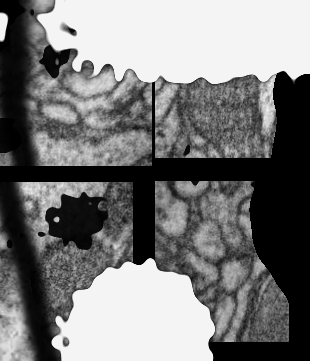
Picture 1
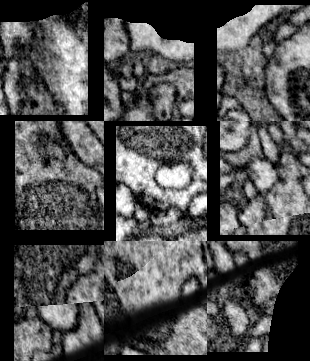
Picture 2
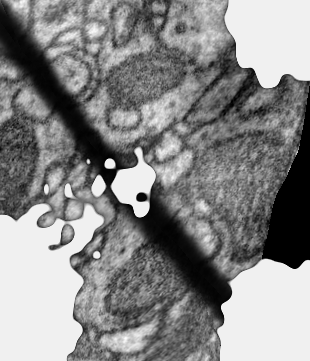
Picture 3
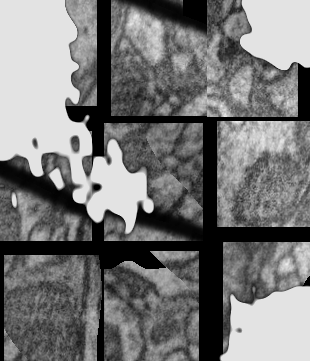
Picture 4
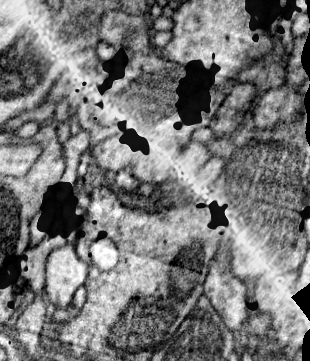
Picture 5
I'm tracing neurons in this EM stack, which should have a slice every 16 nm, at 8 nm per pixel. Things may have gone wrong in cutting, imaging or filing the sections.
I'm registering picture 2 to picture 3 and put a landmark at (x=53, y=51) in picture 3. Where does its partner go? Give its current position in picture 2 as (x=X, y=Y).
(x=242, y=117)

